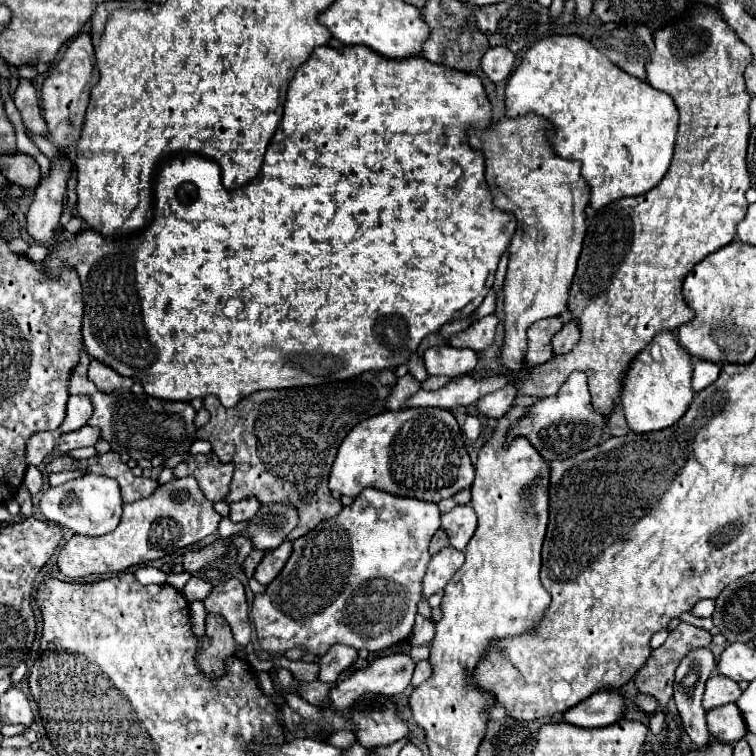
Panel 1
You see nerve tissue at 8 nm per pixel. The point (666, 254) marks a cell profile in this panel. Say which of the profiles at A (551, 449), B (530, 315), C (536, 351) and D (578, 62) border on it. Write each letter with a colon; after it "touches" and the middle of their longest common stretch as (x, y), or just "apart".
A: touches (588, 391)
B: touches (575, 267)
C: touches (543, 363)
D: touches (673, 149)

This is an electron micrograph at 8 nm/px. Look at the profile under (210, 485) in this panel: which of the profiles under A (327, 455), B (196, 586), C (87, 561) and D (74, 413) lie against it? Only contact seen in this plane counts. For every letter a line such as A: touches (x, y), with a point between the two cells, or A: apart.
A: touches (225, 463)
B: apart
C: touches (198, 485)
D: apart

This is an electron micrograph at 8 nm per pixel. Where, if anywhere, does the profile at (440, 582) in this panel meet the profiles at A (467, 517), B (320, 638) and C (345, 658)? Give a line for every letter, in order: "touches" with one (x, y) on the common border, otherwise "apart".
A: touches (456, 548)
B: touches (424, 576)
C: apart

